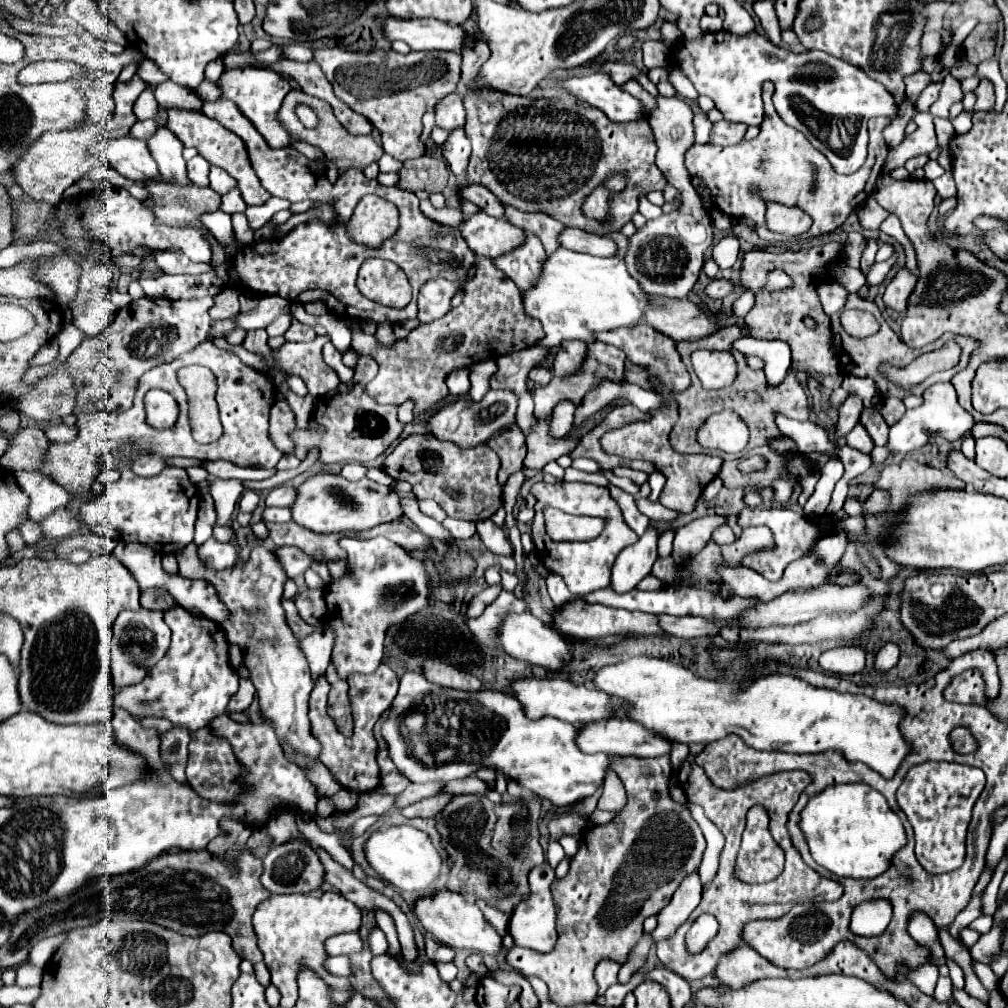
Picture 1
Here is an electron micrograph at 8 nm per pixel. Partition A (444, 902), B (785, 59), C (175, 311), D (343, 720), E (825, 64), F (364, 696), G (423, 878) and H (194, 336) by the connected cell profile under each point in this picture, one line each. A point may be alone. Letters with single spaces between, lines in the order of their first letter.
A
B E
C H
D
F
G

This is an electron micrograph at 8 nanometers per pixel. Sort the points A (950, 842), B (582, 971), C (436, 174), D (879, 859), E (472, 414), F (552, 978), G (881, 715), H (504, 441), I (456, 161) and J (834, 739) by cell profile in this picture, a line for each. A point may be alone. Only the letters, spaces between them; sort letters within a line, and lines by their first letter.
A
B F
C
D
E
G J
H
I

